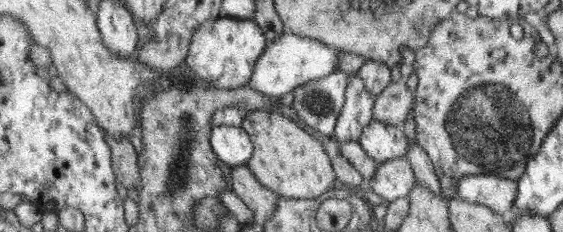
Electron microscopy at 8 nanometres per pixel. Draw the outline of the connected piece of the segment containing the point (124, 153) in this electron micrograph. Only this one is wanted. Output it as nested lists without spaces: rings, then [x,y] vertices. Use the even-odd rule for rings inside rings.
[[[107,134],[108,144],[112,149],[112,167],[115,168],[118,180],[127,188],[142,188],[140,175],[139,153],[132,146],[132,142],[125,137],[116,140],[116,136]]]

